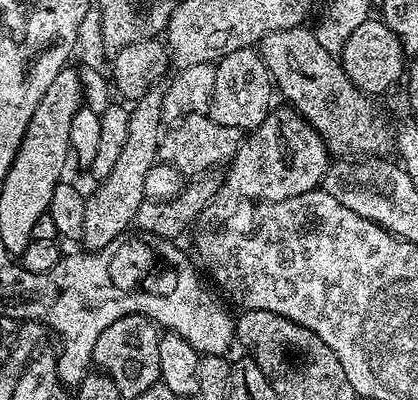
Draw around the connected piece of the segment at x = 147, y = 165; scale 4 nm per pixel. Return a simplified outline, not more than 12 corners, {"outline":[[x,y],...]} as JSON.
{"outline":[[164,89],[132,103],[115,168],[85,199],[86,251],[136,223],[159,161]]}

